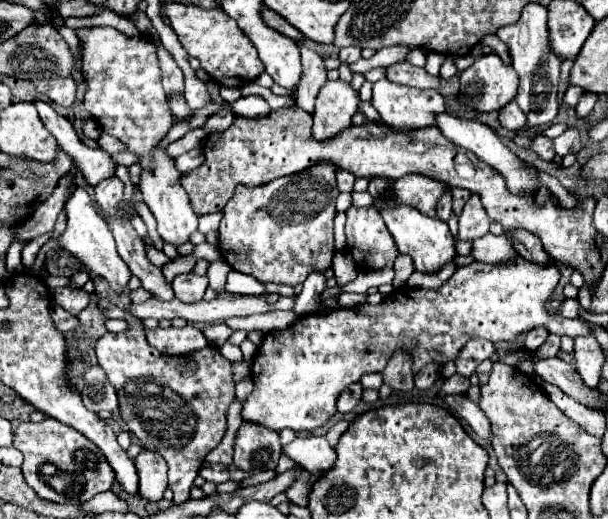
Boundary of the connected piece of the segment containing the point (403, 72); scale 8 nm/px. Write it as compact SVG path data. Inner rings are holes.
M397 62L389 66L385 78L403 86L413 86L413 88L437 88L439 84L439 78L429 76L425 68L417 68L409 62Z

